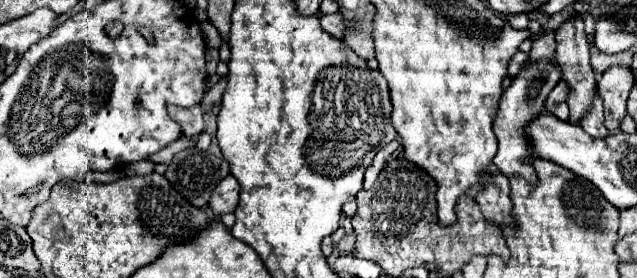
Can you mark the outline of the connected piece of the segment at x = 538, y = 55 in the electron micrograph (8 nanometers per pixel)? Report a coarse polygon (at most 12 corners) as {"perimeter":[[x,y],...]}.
{"perimeter":[[554,32],[542,34],[530,50],[530,60],[552,60]]}

